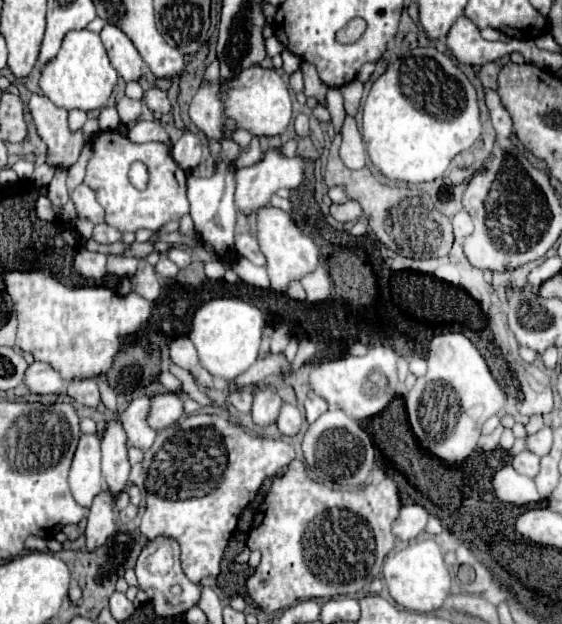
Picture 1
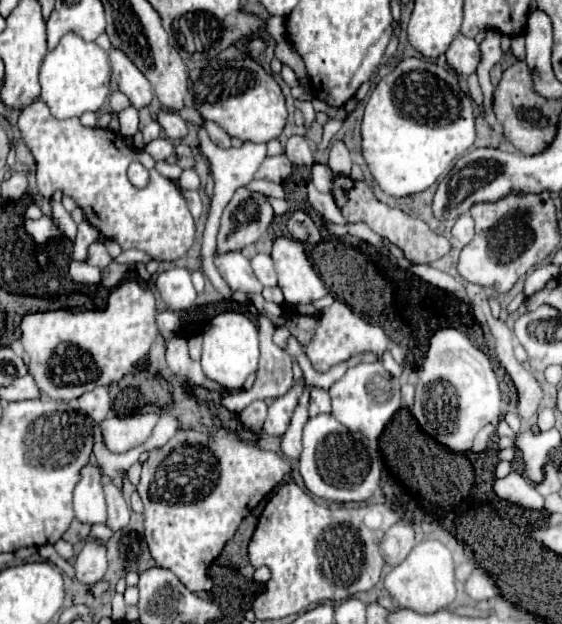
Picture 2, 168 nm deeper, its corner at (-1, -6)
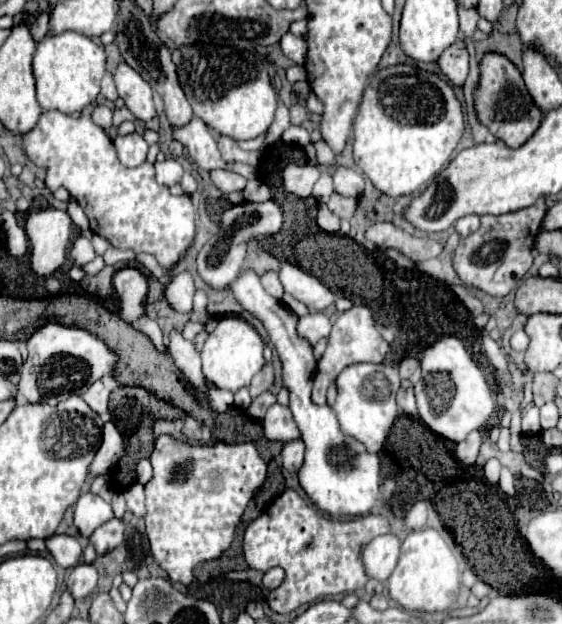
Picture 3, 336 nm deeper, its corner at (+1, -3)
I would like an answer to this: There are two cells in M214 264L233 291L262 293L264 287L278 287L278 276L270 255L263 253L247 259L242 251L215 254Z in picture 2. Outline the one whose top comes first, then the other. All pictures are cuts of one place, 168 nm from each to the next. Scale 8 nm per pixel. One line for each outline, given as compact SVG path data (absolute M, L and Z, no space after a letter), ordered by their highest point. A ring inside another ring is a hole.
M242 251L215 254L214 264L233 291L238 290L246 295L262 293L263 284L256 278L250 259L247 259Z
M263 253L254 255L250 263L256 278L263 287L278 287L278 276L270 255Z

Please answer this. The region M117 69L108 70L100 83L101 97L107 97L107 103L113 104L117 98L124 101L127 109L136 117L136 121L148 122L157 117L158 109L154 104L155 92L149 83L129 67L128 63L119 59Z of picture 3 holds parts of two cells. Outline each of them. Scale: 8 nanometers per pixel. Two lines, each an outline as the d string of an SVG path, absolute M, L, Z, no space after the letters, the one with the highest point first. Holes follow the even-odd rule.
M119 59L118 64L117 69L113 68L112 71L119 98L136 117L136 121L145 123L153 120L158 115L155 112L158 107L154 104L155 92L152 87L128 63Z
M108 70L107 72L105 72L105 75L100 83L100 94L101 97L104 98L105 95L105 97L109 99L109 101L105 100L109 104L113 104L114 101L119 98L119 94L116 89L116 83L113 78L113 71Z

